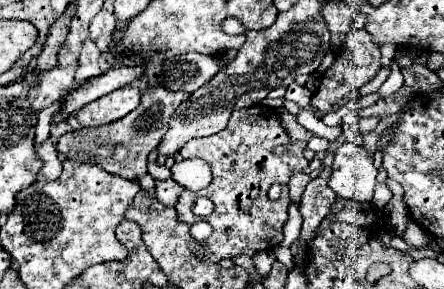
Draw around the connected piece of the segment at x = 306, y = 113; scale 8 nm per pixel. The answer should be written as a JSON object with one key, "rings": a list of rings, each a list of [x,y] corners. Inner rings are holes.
{"rings":[[[302,108],[300,112],[298,112],[298,116],[296,116],[296,120],[306,128],[306,130],[310,130],[312,134],[316,134],[316,136],[322,136],[322,138],[328,138],[330,142],[334,142],[334,140],[338,140],[338,136],[340,136],[340,132],[342,132],[342,128],[340,126],[336,126],[336,128],[330,128],[330,126],[326,126],[318,116],[314,116],[312,114],[312,110],[308,110],[308,108]]]}

